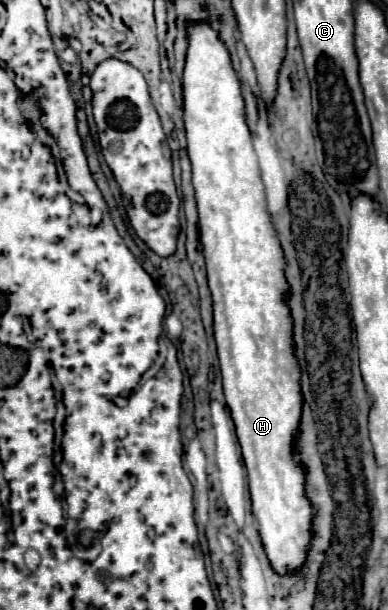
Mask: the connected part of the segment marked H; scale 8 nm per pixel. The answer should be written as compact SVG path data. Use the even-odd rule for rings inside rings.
M203 21L189 25L189 49L187 49L187 63L185 63L185 75L183 75L183 99L185 99L185 129L187 129L187 151L189 151L189 159L193 165L193 187L195 187L195 197L197 197L197 209L199 209L199 237L201 237L201 245L203 245L203 255L205 255L205 263L207 263L207 279L209 279L209 289L213 295L213 315L215 315L215 341L217 341L217 353L219 353L219 363L221 363L221 373L223 377L223 391L225 391L225 401L227 407L231 411L235 429L237 429L237 437L239 437L239 445L243 451L243 461L245 461L245 469L247 469L247 477L249 477L249 489L251 489L251 501L253 501L253 515L257 519L259 525L259 535L263 539L263 547L265 553L271 561L271 567L285 575L291 573L291 569L295 569L295 565L303 565L303 549L307 549L307 541L311 539L311 517L313 517L313 509L311 503L307 501L307 497L303 497L303 469L299 469L299 461L295 461L295 457L291 457L291 437L295 437L295 425L299 425L299 413L301 413L301 389L299 389L299 367L293 355L293 325L289 319L289 309L287 305L283 305L283 293L287 291L287 285L283 285L283 269L285 269L285 261L283 261L283 251L279 245L279 237L271 225L269 213L267 213L267 203L265 203L265 185L261 179L261 171L259 171L259 163L257 163L257 155L253 149L253 139L249 133L249 127L245 123L245 113L243 113L243 95L241 95L241 85L239 79L235 77L235 71L231 67L231 59L227 53L227 47L223 45L223 41L219 41L219 35Z

